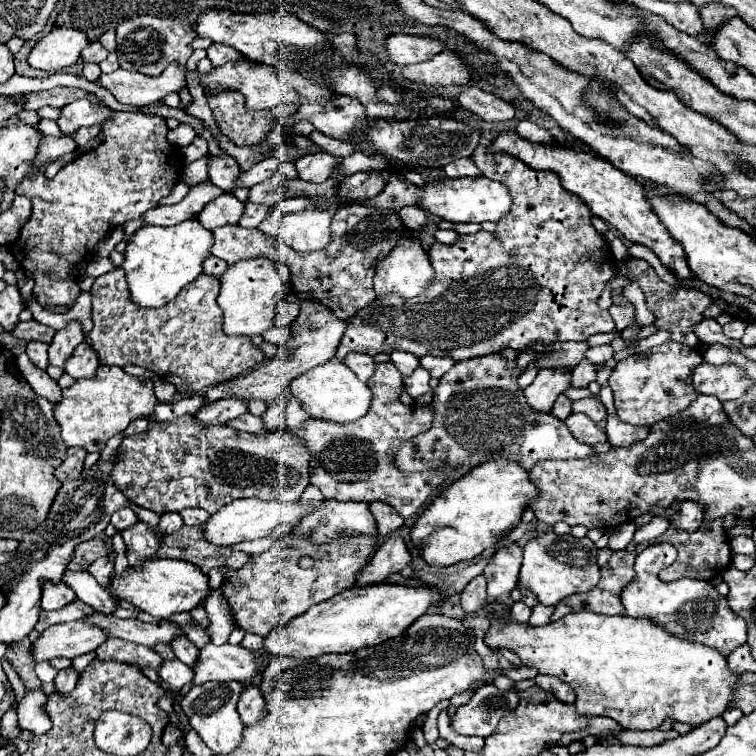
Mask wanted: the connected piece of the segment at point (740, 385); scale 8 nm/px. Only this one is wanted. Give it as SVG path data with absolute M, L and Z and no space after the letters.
M702 361L694 369L692 383L698 393L716 395L720 401L730 401L742 397L754 385L754 379L748 377L746 371L734 363L710 365Z

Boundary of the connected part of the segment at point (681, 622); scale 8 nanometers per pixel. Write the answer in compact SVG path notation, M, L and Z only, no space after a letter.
M646 575L642 579L636 577L620 593L620 603L624 605L626 617L650 619L664 627L670 635L718 649L724 657L746 643L746 621L742 621L742 617L738 617L728 607L726 597L722 597L706 581L678 579L672 583L664 583L656 575Z

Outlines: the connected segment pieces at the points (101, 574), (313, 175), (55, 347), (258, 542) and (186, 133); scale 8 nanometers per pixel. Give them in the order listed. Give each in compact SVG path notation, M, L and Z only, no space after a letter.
M104 555L104 557L96 559L96 561L88 567L88 573L92 573L92 577L98 579L104 589L108 589L108 581L110 581L110 577L112 577L112 573L114 573L114 561L110 561L110 557Z
M316 153L316 155L300 157L294 165L296 165L300 179L312 181L312 183L322 183L330 177L332 169L338 165L338 157L334 157L330 153Z
M70 321L64 329L56 331L50 349L48 349L48 357L52 365L64 367L66 357L70 357L70 353L74 351L76 345L80 345L84 341L84 333L82 333L82 325L78 321Z
M262 537L262 539L254 539L254 541L244 541L244 543L232 545L230 549L232 551L244 551L248 555L256 555L256 553L262 553L264 549L268 549L272 543L274 543L272 537Z
M178 125L174 131L168 133L170 143L178 145L178 147L186 147L194 137L196 137L196 133L192 129L188 129L188 125Z

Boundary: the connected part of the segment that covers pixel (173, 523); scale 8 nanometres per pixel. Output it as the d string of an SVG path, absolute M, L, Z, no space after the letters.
M164 513L158 523L158 533L168 535L168 533L176 531L178 527L182 527L182 517L178 513Z

